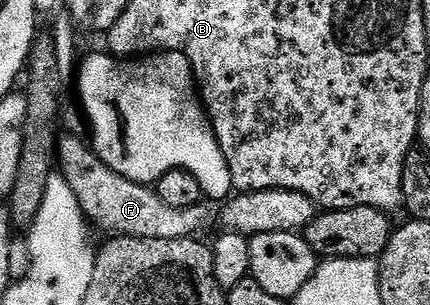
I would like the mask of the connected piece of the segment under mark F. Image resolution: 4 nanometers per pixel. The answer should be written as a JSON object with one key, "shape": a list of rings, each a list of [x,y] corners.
{"shape":[[[64,135],[55,143],[55,167],[66,179],[71,192],[78,199],[84,218],[93,227],[95,225],[105,231],[113,231],[109,233],[117,237],[175,241],[196,236],[197,230],[208,221],[209,211],[205,205],[174,209],[157,196],[152,186],[119,177],[119,173],[110,169],[86,140],[84,143],[73,135]]]}

